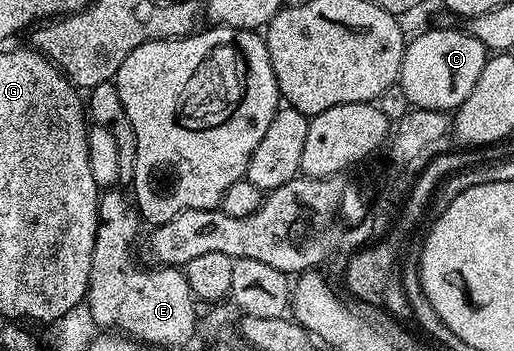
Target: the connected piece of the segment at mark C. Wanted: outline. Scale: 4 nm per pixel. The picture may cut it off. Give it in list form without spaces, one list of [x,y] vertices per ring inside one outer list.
[[[428,29],[405,44],[398,89],[404,92],[409,106],[455,111],[474,91],[490,53],[472,33],[460,29]]]

